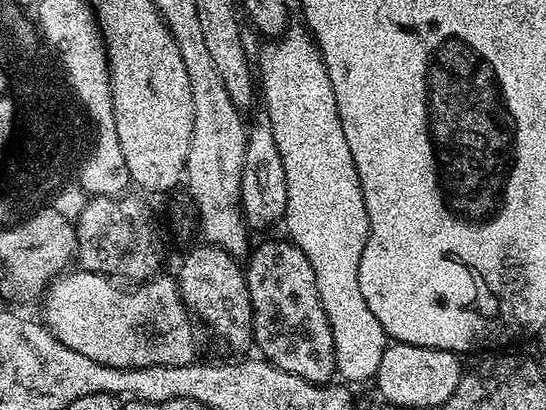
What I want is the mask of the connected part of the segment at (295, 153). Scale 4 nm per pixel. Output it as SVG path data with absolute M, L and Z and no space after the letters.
M291 23L273 42L261 45L256 61L260 100L266 103L264 116L275 136L287 179L285 235L311 263L320 305L331 326L337 375L354 385L377 377L388 337L360 294L360 254L364 254L370 233L360 174L352 162L348 138L344 138L332 78L328 78L314 37L298 24Z

